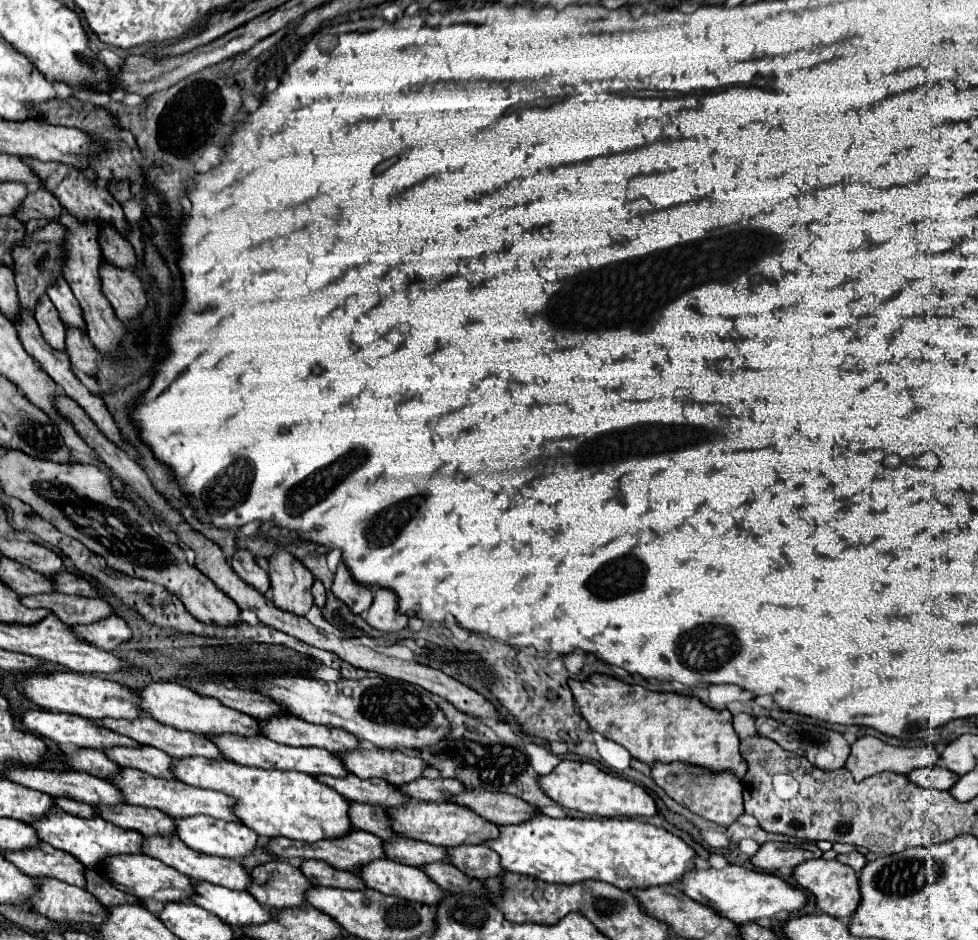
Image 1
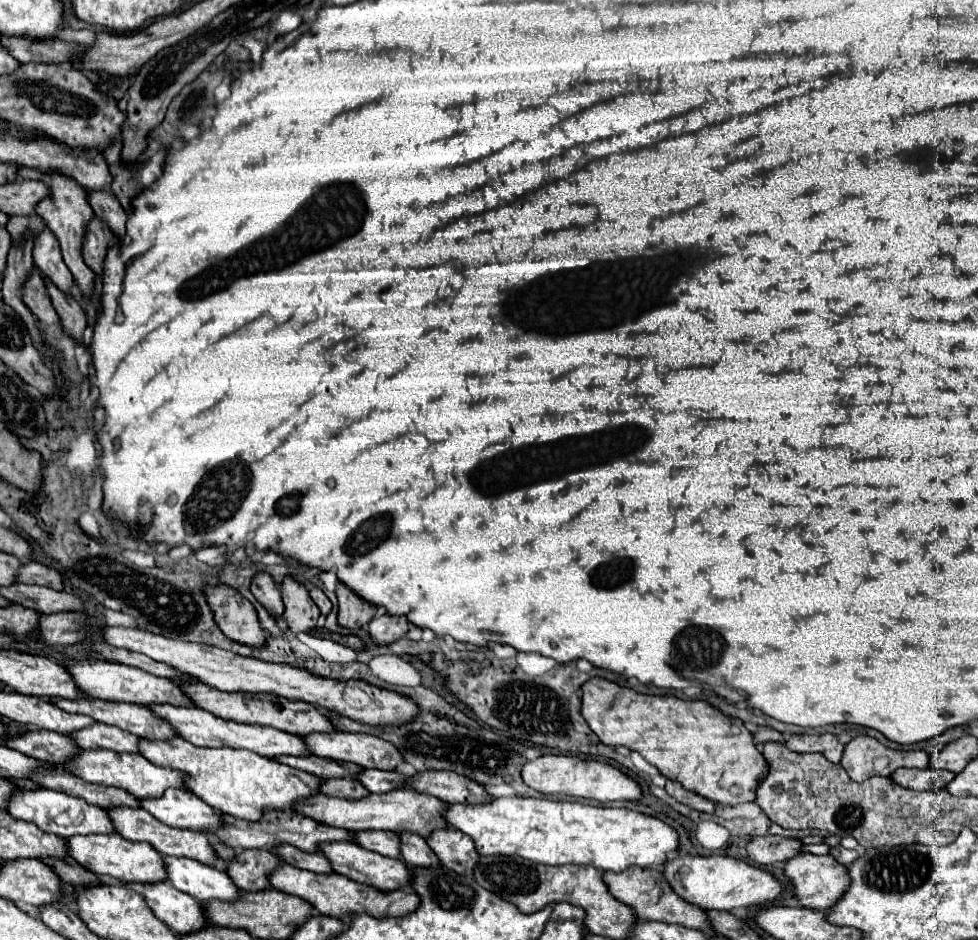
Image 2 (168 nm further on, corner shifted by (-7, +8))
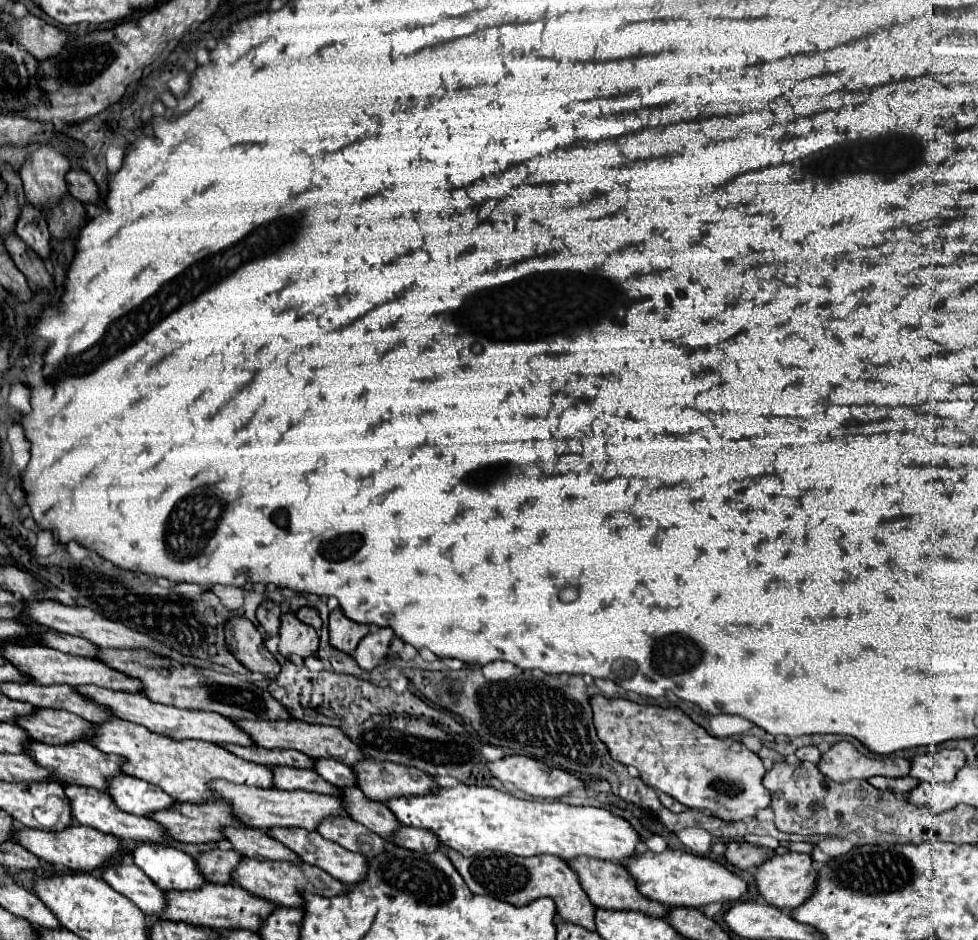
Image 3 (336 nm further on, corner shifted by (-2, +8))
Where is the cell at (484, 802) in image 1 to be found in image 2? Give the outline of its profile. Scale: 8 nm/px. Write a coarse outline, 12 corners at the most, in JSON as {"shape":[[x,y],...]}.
{"shape":[[445,770],[417,772],[407,788],[449,804],[493,800],[483,784]]}

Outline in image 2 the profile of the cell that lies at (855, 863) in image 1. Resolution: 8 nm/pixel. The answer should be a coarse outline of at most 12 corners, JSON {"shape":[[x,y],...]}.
{"shape":[[843,846],[831,848],[833,854],[845,866],[859,858],[857,850]]}

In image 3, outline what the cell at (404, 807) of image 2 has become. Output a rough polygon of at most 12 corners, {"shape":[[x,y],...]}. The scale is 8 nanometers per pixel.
{"shape":[[210,782],[250,828],[316,830],[336,796]]}

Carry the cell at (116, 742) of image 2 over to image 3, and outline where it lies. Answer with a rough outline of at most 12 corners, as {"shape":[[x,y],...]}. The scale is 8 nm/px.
{"shape":[[36,708],[16,722],[32,740],[78,742],[92,724],[66,710]]}

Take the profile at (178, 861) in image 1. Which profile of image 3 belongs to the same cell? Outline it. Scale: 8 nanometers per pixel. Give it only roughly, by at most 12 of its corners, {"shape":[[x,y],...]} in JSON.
{"shape":[[64,786],[72,818],[120,840],[168,838],[96,788]]}

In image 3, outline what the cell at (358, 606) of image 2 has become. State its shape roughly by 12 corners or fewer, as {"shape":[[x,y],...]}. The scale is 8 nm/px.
{"shape":[[342,610],[330,612],[330,644],[352,654],[370,632],[350,622]]}

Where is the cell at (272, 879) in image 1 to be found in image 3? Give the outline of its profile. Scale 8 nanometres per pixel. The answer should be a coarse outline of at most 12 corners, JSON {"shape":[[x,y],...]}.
{"shape":[[222,848],[200,854],[196,866],[214,884],[228,884],[242,860],[236,850]]}

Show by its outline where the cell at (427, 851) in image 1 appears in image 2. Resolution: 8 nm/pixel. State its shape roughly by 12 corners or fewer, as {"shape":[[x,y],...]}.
{"shape":[[355,832],[357,844],[389,858],[401,856],[397,832]]}

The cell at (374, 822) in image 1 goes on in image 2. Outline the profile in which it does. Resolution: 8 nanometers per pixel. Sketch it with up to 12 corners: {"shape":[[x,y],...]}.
{"shape":[[325,780],[323,794],[361,800],[369,796],[359,780]]}

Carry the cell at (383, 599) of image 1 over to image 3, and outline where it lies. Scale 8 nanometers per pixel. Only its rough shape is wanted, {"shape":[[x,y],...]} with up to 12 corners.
{"shape":[[380,628],[358,644],[354,660],[366,672],[388,654],[394,632]]}

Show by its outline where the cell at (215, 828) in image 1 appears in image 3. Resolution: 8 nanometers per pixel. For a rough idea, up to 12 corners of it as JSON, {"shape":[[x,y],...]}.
{"shape":[[126,774],[110,778],[108,794],[136,816],[174,802],[158,786]]}

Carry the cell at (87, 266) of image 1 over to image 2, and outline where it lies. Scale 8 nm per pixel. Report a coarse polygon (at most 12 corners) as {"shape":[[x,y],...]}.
{"shape":[[51,176],[35,212],[57,236],[75,284],[91,298],[95,274],[81,246],[93,210],[71,178]]}

